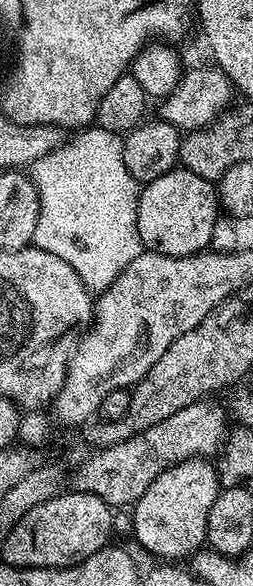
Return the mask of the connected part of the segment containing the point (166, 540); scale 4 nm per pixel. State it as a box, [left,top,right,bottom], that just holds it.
[133,458,220,561]

